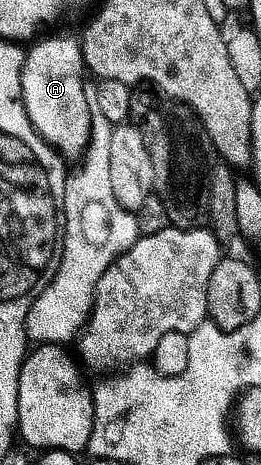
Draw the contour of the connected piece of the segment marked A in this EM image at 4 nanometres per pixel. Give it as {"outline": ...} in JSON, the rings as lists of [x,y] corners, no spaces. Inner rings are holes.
{"outline":[[[52,36],[44,42],[36,43],[27,51],[25,64],[21,70],[22,104],[28,114],[33,128],[53,145],[59,145],[62,138],[66,138],[65,146],[61,147],[63,160],[68,164],[79,163],[88,149],[92,134],[92,114],[86,98],[85,85],[88,69],[83,58],[81,41],[72,36]]]}

